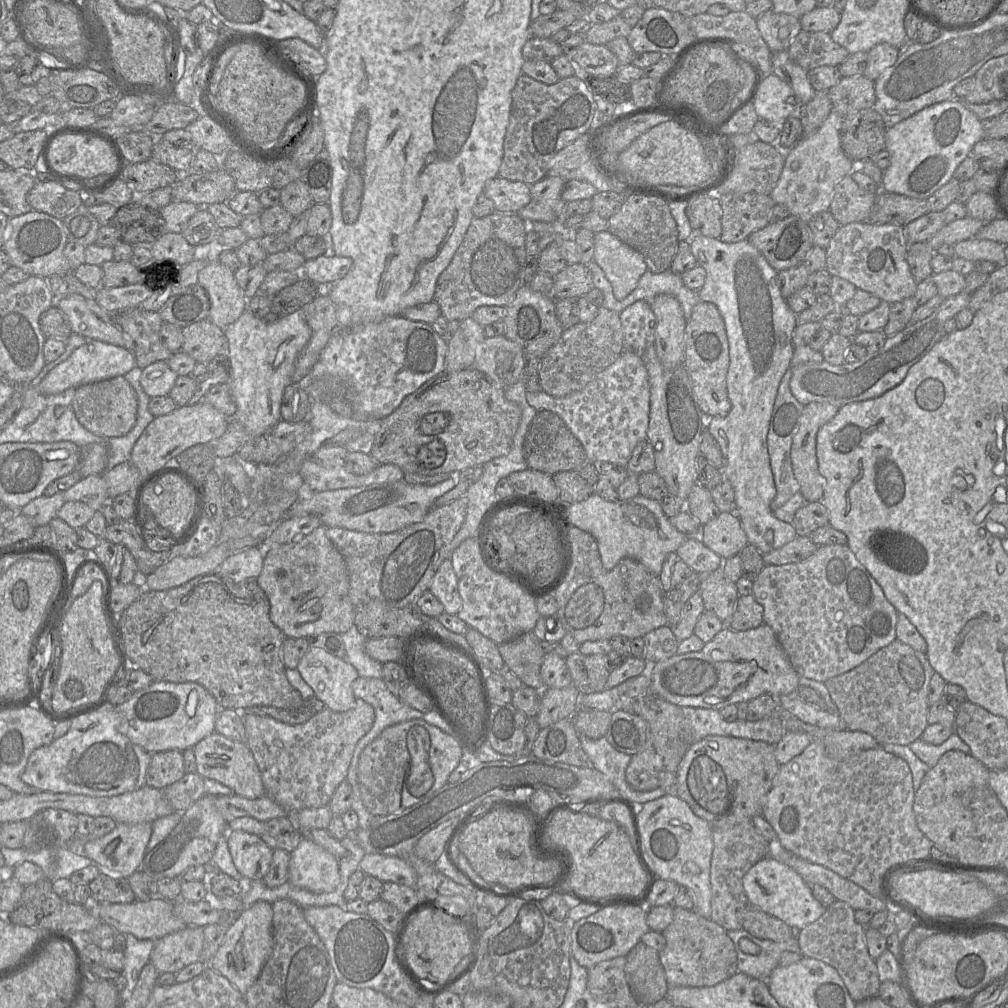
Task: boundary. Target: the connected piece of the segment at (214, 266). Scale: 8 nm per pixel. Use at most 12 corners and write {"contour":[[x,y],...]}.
{"contour":[[211,259],[198,274],[208,319],[222,329],[247,309],[234,273]]}

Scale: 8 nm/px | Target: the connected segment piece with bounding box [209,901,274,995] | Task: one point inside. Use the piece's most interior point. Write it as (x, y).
(248, 942)

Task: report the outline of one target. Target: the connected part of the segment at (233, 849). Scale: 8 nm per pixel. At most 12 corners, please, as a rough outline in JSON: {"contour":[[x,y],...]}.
{"contour":[[228,831],[242,877],[262,880],[274,850],[258,835]]}

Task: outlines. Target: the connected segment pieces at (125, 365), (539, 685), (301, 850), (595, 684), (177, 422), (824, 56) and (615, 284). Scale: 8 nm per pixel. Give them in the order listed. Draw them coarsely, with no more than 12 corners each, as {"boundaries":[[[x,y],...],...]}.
{"boundaries":[[[88,340],[37,383],[45,395],[124,376],[132,351]],[[533,631],[499,645],[509,669],[542,691],[545,656]],[[304,836],[288,882],[315,893],[340,883],[339,860]],[[578,651],[566,658],[572,684],[580,694],[606,688],[607,656]],[[205,402],[155,417],[129,461],[138,483],[192,446],[223,435],[228,420]],[[801,30],[787,51],[805,71],[850,55],[824,31]],[[609,231],[594,234],[593,261],[617,300],[647,271],[643,256]]]}

